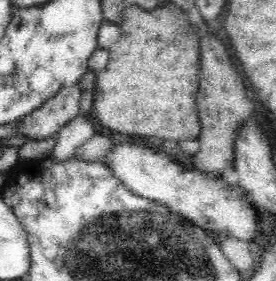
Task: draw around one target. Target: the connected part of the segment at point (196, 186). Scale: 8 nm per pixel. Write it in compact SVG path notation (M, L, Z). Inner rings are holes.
M127 142L114 146L105 156L104 165L133 194L171 208L172 212L177 212L211 234L231 235L247 242L255 236L258 211L245 190L239 186L231 186L213 178L215 175L197 169L185 169L173 161L173 156L157 153L157 148Z

